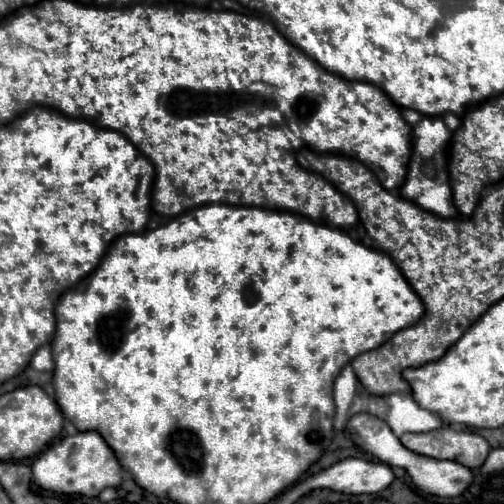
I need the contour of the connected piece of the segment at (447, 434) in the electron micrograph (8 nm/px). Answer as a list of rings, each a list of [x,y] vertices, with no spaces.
[[[440,427],[428,433],[404,433],[400,441],[414,453],[458,461],[470,469],[482,467],[490,451],[484,437],[468,431],[454,431],[450,427]]]

